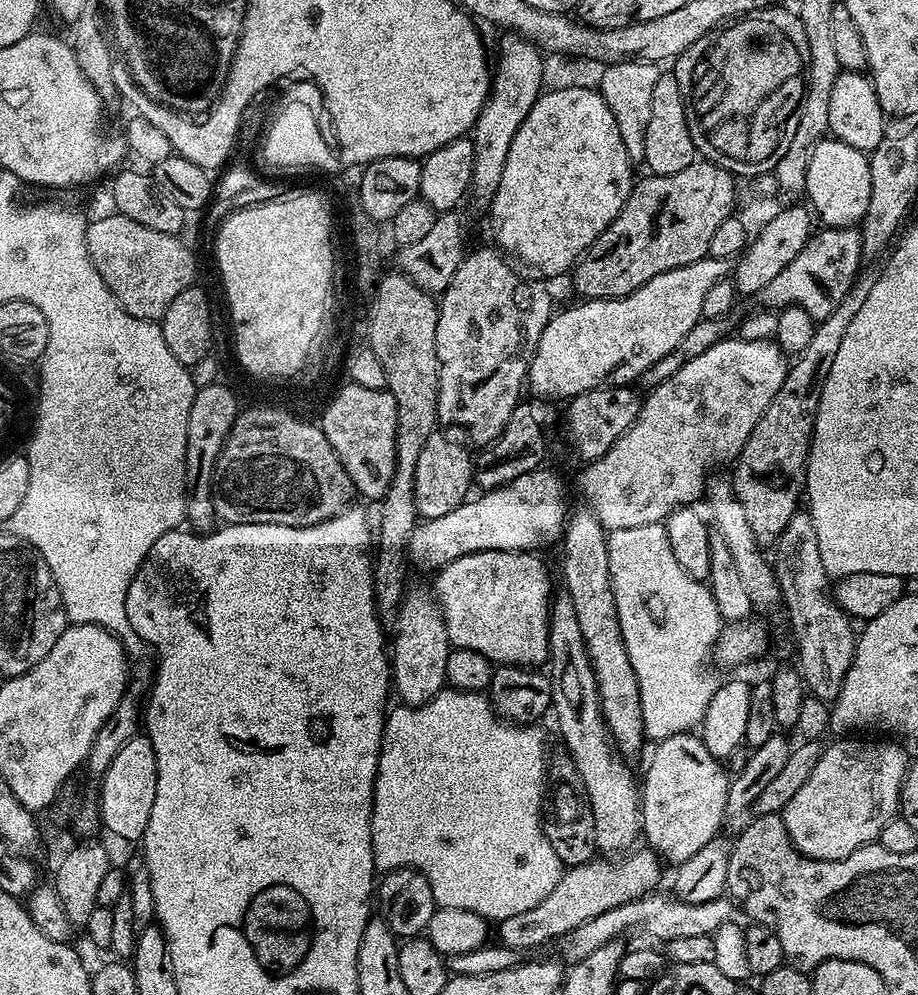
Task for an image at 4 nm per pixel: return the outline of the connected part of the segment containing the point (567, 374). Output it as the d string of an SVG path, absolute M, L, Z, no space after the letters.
M705 256L698 262L690 262L690 266L678 266L678 270L666 270L666 274L658 274L625 296L613 300L581 299L573 308L557 311L546 322L546 330L542 330L542 338L536 347L534 358L528 361L527 387L532 388L536 396L549 396L552 400L567 401L573 396L589 392L595 388L608 385L628 386L639 381L644 371L658 358L666 358L694 330L694 326L702 318L702 302L710 286L714 282L725 279L729 275L730 264L727 260L719 260L713 256Z

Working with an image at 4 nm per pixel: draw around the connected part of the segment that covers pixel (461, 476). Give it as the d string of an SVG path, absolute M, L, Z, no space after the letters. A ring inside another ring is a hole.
M437 430L430 438L426 438L426 446L418 453L418 466L414 466L414 506L417 517L424 520L442 518L442 514L450 514L465 500L469 499L468 487L474 484L474 456L471 456L462 445L448 436L443 436L443 431Z

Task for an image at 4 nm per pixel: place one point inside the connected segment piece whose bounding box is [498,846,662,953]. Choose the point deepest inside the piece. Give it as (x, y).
(584, 891)

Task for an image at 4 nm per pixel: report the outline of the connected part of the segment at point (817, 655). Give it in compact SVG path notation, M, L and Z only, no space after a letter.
M798 510L790 522L786 522L774 551L776 581L786 612L788 608L788 624L792 627L796 652L800 655L798 671L811 695L820 700L835 701L856 653L857 633L854 628L852 632L853 621L848 613L843 612L830 595L830 577L822 566L818 534L814 534L814 522L807 511Z

